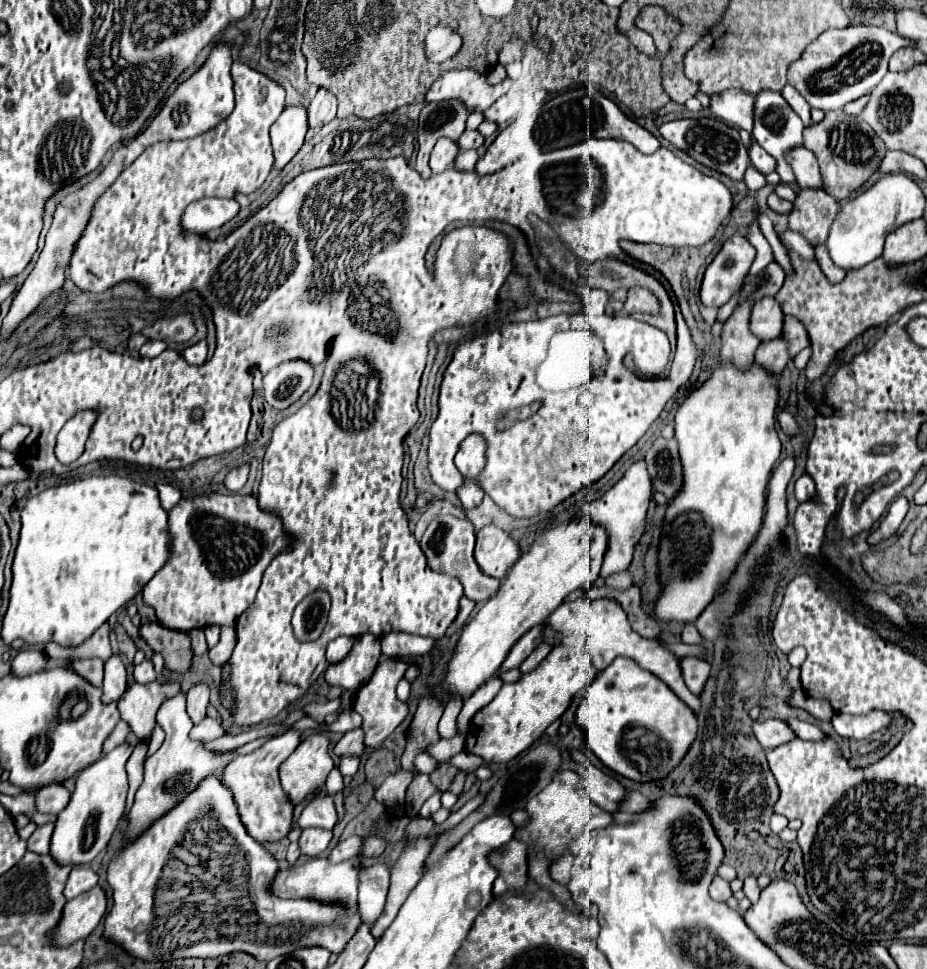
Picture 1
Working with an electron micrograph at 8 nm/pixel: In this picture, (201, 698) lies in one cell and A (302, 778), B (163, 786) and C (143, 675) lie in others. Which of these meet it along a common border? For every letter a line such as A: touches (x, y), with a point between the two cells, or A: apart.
A: apart
B: touches (186, 710)
C: apart

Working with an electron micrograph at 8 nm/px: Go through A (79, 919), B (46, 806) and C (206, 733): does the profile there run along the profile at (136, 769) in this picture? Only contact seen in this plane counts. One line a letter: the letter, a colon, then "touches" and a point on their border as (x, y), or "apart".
A: apart
B: apart
C: apart

